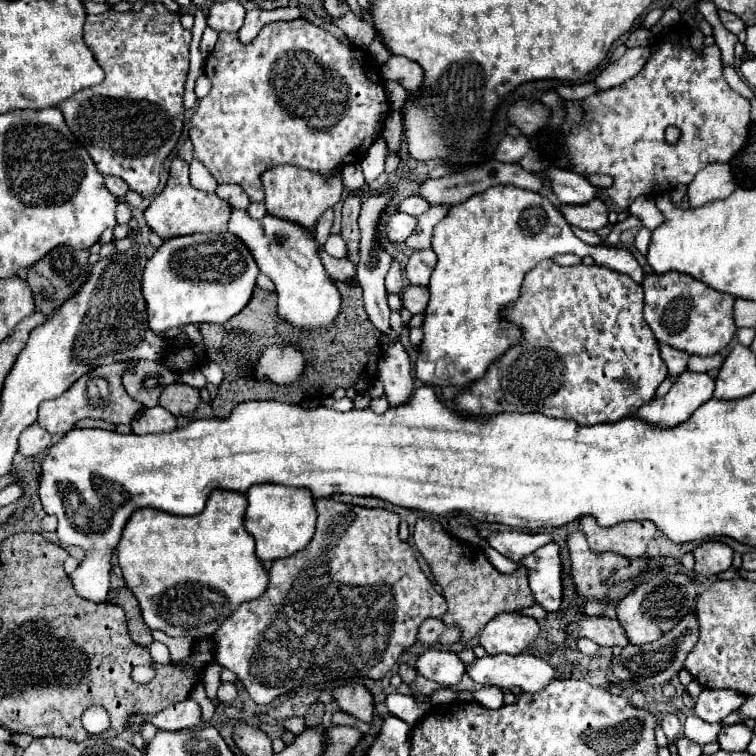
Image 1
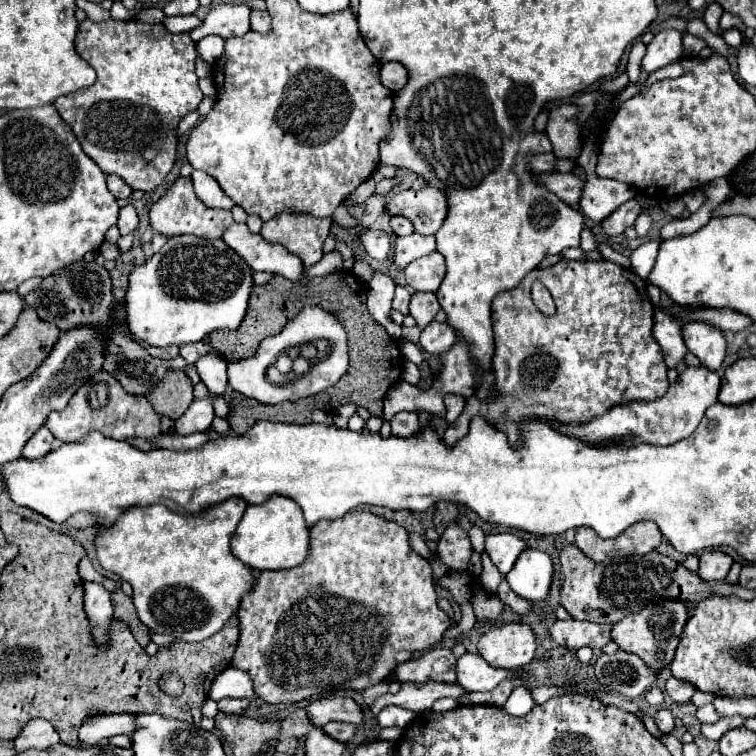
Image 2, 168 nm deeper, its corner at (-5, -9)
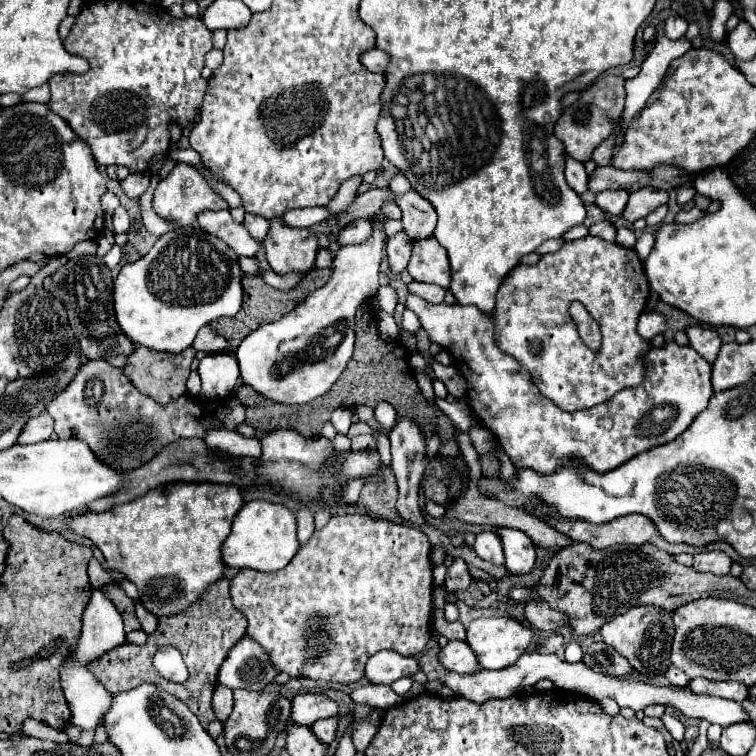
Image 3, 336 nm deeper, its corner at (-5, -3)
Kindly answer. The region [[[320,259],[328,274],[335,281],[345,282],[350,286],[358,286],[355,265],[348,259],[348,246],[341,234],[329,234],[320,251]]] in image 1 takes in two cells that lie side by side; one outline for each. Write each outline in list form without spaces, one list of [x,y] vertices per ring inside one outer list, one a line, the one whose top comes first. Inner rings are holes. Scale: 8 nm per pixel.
[[[329,234],[325,244],[322,247],[329,256],[336,259],[348,259],[348,246],[345,244],[341,234]]]
[[[323,250],[320,251],[320,259],[322,259],[328,274],[335,278],[335,281],[345,282],[350,286],[359,285],[355,265],[349,259],[336,259]]]

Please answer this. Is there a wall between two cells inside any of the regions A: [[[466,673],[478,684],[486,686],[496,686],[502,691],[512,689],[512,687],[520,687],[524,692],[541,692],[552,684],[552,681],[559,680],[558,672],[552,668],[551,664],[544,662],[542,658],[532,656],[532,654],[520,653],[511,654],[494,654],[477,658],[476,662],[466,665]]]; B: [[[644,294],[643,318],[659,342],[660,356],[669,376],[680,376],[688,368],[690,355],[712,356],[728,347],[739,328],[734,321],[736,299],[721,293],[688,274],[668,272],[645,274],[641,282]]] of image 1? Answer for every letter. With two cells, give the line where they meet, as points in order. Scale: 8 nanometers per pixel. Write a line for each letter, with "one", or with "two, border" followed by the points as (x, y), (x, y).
A: one
B: two, border (659, 344), (688, 351), (691, 354)

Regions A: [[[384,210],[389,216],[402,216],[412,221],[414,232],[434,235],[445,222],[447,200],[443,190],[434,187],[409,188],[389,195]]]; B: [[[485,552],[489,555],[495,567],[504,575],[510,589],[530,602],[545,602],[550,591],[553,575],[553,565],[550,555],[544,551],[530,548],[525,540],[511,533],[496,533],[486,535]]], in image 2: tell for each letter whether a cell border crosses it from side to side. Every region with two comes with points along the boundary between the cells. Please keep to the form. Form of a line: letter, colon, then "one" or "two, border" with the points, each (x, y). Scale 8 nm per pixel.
A: one
B: two, border (528, 547), (519, 554), (515, 563), (505, 575)

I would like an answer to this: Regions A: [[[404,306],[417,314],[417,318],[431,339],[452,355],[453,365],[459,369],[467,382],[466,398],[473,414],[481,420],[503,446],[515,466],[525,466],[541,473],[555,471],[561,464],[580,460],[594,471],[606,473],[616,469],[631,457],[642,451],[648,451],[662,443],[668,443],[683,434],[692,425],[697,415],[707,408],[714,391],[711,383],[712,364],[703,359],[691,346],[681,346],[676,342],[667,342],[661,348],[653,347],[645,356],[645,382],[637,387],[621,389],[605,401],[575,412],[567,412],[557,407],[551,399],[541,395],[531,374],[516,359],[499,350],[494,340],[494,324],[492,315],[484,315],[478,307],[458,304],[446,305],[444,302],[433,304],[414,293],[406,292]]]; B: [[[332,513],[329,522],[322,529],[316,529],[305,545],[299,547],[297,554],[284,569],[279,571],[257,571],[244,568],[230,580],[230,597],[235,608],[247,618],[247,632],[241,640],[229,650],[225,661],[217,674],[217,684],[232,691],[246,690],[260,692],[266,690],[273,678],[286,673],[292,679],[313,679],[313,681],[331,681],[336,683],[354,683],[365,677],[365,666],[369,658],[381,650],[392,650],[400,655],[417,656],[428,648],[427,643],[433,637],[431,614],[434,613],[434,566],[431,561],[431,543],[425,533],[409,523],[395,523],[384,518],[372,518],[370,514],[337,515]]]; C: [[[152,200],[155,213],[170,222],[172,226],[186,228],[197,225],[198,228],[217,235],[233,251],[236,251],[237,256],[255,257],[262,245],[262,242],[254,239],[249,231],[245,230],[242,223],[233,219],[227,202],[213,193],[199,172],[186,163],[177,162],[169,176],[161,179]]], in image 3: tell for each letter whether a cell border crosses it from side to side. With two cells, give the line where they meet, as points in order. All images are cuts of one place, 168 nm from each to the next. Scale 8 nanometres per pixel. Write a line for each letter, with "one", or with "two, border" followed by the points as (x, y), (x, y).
A: one
B: two, border (246, 635), (260, 645), (270, 664), (278, 673)
C: two, border (229, 210), (204, 210), (195, 219), (196, 224)

